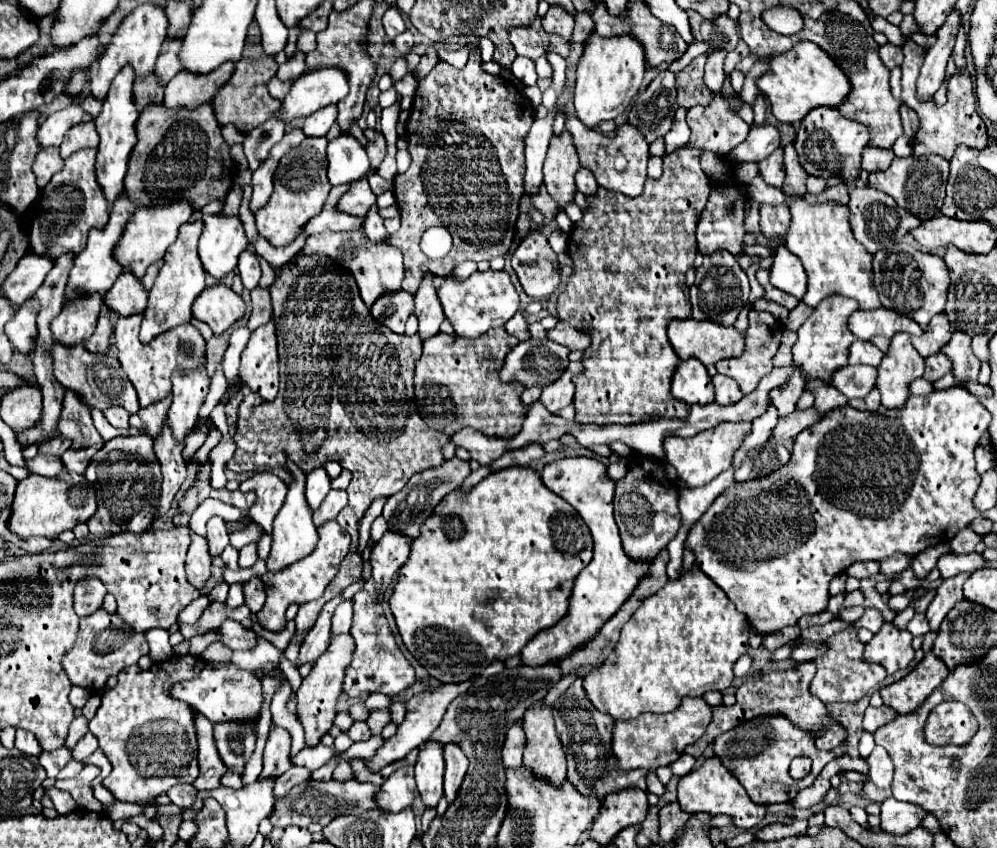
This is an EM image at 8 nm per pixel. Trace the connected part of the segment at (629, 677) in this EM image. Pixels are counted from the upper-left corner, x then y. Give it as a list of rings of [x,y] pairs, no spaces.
[[[697,566],[691,570],[681,568],[679,578],[667,580],[661,590],[641,602],[623,626],[613,654],[583,678],[583,688],[595,708],[609,712],[613,718],[631,720],[641,712],[671,712],[681,704],[683,696],[701,696],[707,690],[723,690],[731,686],[733,664],[749,650],[749,630],[747,616],[735,610],[735,604],[723,594],[723,590],[719,590],[719,586],[715,586],[715,582],[711,582],[711,578],[707,578],[707,574]]]

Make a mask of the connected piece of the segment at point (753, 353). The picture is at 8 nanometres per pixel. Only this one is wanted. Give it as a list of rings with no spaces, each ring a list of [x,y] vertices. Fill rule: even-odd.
[[[749,310],[749,328],[745,332],[745,350],[739,358],[725,358],[723,362],[717,362],[717,372],[731,376],[733,380],[737,380],[739,388],[743,390],[743,394],[749,394],[755,390],[755,386],[759,384],[759,380],[763,378],[763,374],[769,374],[773,370],[771,358],[779,348],[779,340],[781,340],[781,324],[769,314],[769,312],[757,312],[757,310]]]

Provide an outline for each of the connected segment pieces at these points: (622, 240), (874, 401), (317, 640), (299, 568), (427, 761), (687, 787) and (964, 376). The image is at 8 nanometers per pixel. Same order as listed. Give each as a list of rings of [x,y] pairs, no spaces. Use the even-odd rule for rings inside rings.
[[[725,50],[713,52],[705,64],[705,82],[707,88],[713,88],[713,98],[709,106],[695,106],[687,111],[686,121],[691,128],[691,140],[679,150],[663,156],[663,174],[653,180],[647,178],[643,194],[639,198],[629,198],[625,194],[609,192],[599,188],[597,194],[587,196],[587,208],[583,210],[581,222],[577,222],[569,234],[569,258],[573,262],[573,274],[565,290],[557,296],[557,320],[571,326],[589,330],[591,346],[583,352],[583,372],[575,374],[575,410],[577,422],[583,424],[637,424],[649,418],[687,418],[689,406],[671,398],[669,384],[679,362],[665,330],[673,318],[689,318],[691,302],[685,286],[685,270],[695,260],[695,228],[699,214],[703,212],[709,198],[709,178],[699,166],[701,152],[715,150],[725,156],[739,146],[751,126],[747,126],[731,108],[731,104],[721,96],[725,72],[723,58]]]
[[[875,388],[875,390],[871,390],[871,394],[867,394],[867,398],[849,400],[849,406],[859,408],[859,410],[869,410],[869,412],[877,410],[877,408],[879,408],[879,404],[881,404],[881,400],[879,400],[879,390],[877,390],[877,388]]]
[[[337,594],[319,612],[319,618],[317,618],[315,626],[309,630],[305,642],[301,644],[297,666],[301,666],[303,662],[315,662],[327,650],[329,638],[331,638],[331,618],[333,618],[333,612],[335,612],[337,604],[341,604],[341,600],[343,600],[343,594]]]
[[[335,520],[325,522],[317,530],[319,530],[319,542],[315,546],[315,550],[311,554],[307,554],[307,558],[301,558],[299,562],[293,562],[291,566],[287,566],[287,570],[279,570],[279,574],[265,574],[261,578],[263,584],[265,584],[267,600],[265,600],[265,606],[257,612],[257,620],[269,632],[281,632],[285,628],[285,624],[287,624],[285,610],[287,610],[289,604],[309,602],[309,600],[319,598],[325,592],[325,586],[337,574],[341,560],[349,552],[351,537],[345,532],[345,528],[339,526],[338,522],[335,522]]]
[[[425,742],[415,764],[415,782],[425,806],[437,806],[443,796],[443,770],[443,746],[439,742]]]
[[[715,756],[705,758],[705,762],[699,768],[693,768],[689,774],[681,776],[679,784],[677,784],[677,792],[679,792],[677,800],[679,800],[679,804],[685,812],[689,812],[689,814],[707,812],[707,814],[713,814],[713,816],[729,814],[729,816],[733,816],[735,826],[745,828],[745,830],[757,828],[761,824],[763,816],[767,814],[765,806],[751,802],[751,798],[747,796],[747,792],[739,784],[739,780],[733,774],[729,774],[729,770]]]
[[[959,330],[953,332],[951,342],[947,342],[947,346],[943,346],[941,352],[947,354],[947,358],[951,358],[951,362],[953,362],[951,374],[957,378],[959,384],[963,384],[965,380],[977,380],[981,362],[971,352],[971,336],[969,334],[963,334]]]

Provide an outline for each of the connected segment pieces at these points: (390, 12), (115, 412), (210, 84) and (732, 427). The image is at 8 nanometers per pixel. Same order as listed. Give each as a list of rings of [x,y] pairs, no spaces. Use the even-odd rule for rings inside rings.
[[[389,6],[383,14],[383,26],[385,26],[385,32],[387,32],[387,38],[393,40],[399,32],[405,30],[405,22],[403,22],[403,16],[399,14],[399,10],[395,6]]]
[[[111,406],[107,410],[103,410],[103,416],[111,422],[111,426],[115,428],[129,428],[129,414],[127,410],[119,408],[119,406]]]
[[[225,62],[223,66],[219,66],[219,70],[213,70],[211,74],[187,74],[187,70],[181,70],[169,80],[163,104],[195,108],[203,102],[209,102],[229,80],[229,76],[233,74],[233,66],[235,62]]]
[[[723,422],[715,428],[703,430],[691,438],[677,438],[677,436],[667,436],[663,440],[663,450],[665,458],[671,466],[675,466],[677,476],[691,488],[695,486],[705,486],[711,482],[715,476],[725,472],[731,466],[733,452],[741,446],[743,438],[751,432],[751,422]]]

